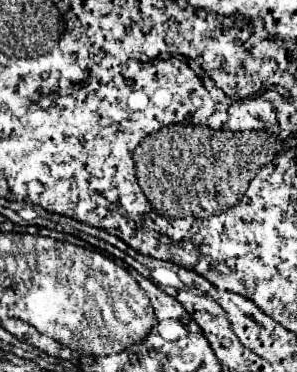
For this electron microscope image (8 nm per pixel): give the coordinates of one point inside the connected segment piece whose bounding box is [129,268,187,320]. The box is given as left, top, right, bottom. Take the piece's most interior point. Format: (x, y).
(165, 307)

